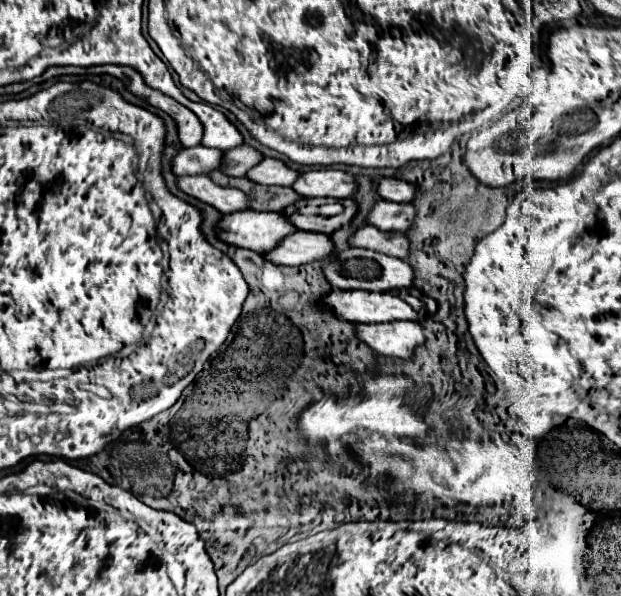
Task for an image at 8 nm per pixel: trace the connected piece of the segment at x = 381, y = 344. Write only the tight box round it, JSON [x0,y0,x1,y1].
[356,321,424,359]

